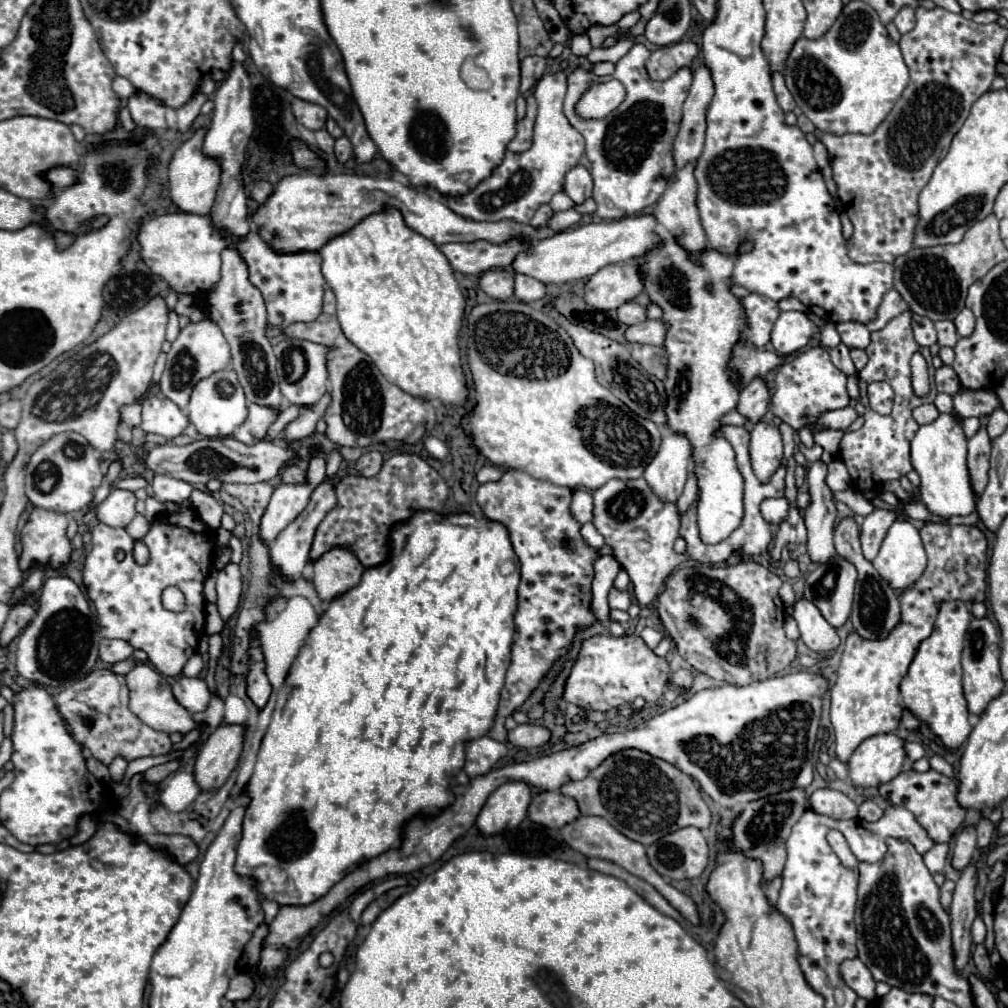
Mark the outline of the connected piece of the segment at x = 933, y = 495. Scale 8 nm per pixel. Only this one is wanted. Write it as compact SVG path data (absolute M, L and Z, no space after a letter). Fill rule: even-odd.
M943 413L933 423L919 427L911 441L911 463L921 477L919 499L929 513L949 519L975 511L975 495L967 471L967 437L963 435L961 423L957 423L953 415Z

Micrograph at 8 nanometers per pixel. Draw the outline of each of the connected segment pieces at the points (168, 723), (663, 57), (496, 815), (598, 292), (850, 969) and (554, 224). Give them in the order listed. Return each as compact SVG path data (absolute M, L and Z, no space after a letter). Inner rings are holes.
M137 663L129 673L127 673L127 687L131 691L131 701L129 701L129 709L143 721L147 723L151 729L155 731L163 731L163 733L189 733L191 729L195 729L195 719L191 717L191 713L179 705L173 697L171 685L167 681L167 677L163 673L159 673L155 667L145 665L145 663Z
M679 41L667 47L659 47L649 57L649 77L655 81L665 81L675 75L679 69L689 67L697 57L699 47L693 41Z
M505 783L485 801L475 823L483 835L515 829L525 819L529 803L531 791L527 783Z
M617 263L599 269L585 281L583 299L591 307L607 311L617 309L639 293L643 293L643 283L637 263Z
M847 959L841 965L841 975L845 983L863 999L873 1001L875 999L875 979L871 979L869 967L861 959Z
M569 209L569 211L559 211L553 215L553 219L549 221L549 227L553 231L565 231L573 225L577 225L581 221L581 213L577 213L575 209Z

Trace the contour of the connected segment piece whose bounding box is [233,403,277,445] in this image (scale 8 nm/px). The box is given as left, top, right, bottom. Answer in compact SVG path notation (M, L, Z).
M249 403L249 417L247 421L233 433L233 437L245 445L255 445L267 435L267 429L275 421L277 413L271 407L259 407Z

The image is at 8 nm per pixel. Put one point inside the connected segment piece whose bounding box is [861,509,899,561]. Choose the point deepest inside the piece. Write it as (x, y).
(875, 526)

